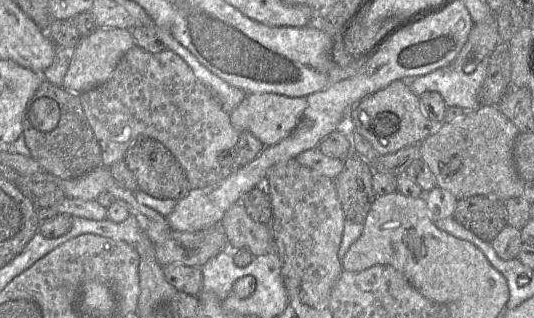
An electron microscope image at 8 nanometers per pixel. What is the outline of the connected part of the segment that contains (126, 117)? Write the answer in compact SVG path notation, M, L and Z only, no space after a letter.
M134 45L118 62L114 72L110 78L100 86L94 87L82 94L80 94L81 104L85 116L98 140L98 143L102 151L102 166L110 167L115 162L122 161L128 148L141 136L150 137L161 142L177 159L182 168L184 169L189 184L192 189L202 189L213 184L216 184L225 176L230 174L223 173L220 166L218 157L219 155L228 149L233 148L239 141L240 133L234 129L230 122L230 114L223 108L221 103L212 94L210 89L205 86L200 80L197 79L193 70L189 65L176 53L166 50L160 53L150 53L142 49L141 47Z

